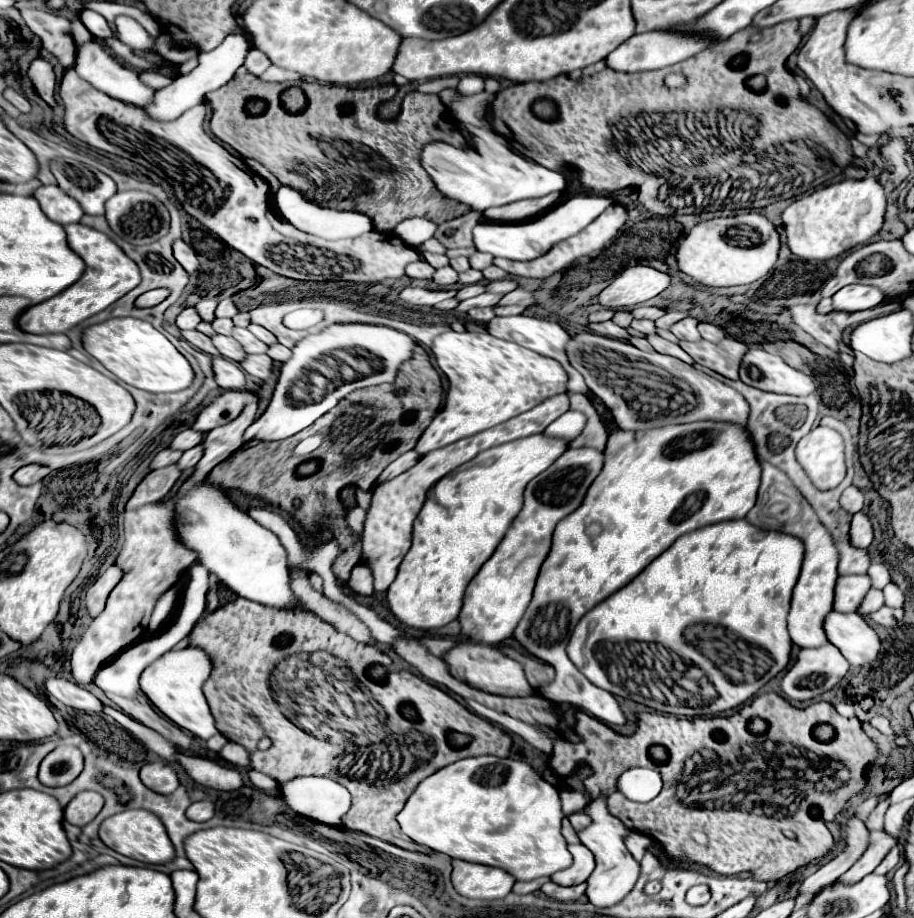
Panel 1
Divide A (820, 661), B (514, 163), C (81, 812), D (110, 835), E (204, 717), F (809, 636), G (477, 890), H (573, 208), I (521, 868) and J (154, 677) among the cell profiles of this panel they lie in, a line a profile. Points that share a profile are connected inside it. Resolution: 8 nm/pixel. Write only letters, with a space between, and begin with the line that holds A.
A
B
C
D
E J
F
G
H
I

